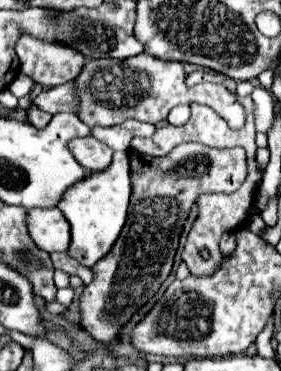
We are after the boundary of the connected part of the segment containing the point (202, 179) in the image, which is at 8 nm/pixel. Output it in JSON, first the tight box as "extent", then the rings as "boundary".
{"extent":[81,144,247,342],"boundary":[[[181,144],[173,152],[169,152],[163,158],[141,158],[139,154],[131,152],[131,178],[133,178],[133,194],[129,204],[129,216],[127,224],[123,226],[121,236],[117,238],[113,250],[99,260],[93,266],[93,272],[97,274],[95,280],[85,288],[81,296],[81,324],[83,328],[99,342],[117,342],[117,334],[121,326],[161,288],[161,284],[167,280],[175,252],[179,246],[179,236],[183,230],[183,224],[197,202],[197,196],[205,192],[235,192],[247,176],[247,162],[245,162],[245,150],[243,148],[231,148],[231,150],[217,150],[207,148],[203,144]]]}

